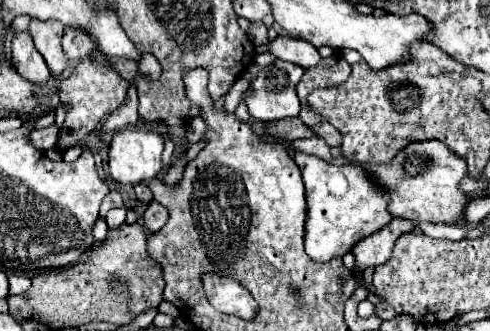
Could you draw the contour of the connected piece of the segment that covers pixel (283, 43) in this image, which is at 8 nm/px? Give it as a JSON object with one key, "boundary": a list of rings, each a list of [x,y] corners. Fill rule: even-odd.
{"boundary":[[[277,36],[275,40],[259,46],[257,52],[259,54],[269,52],[279,60],[299,64],[301,68],[311,68],[321,60],[317,48],[313,44],[307,44],[307,40],[297,40],[297,38],[289,38],[289,36]]]}

